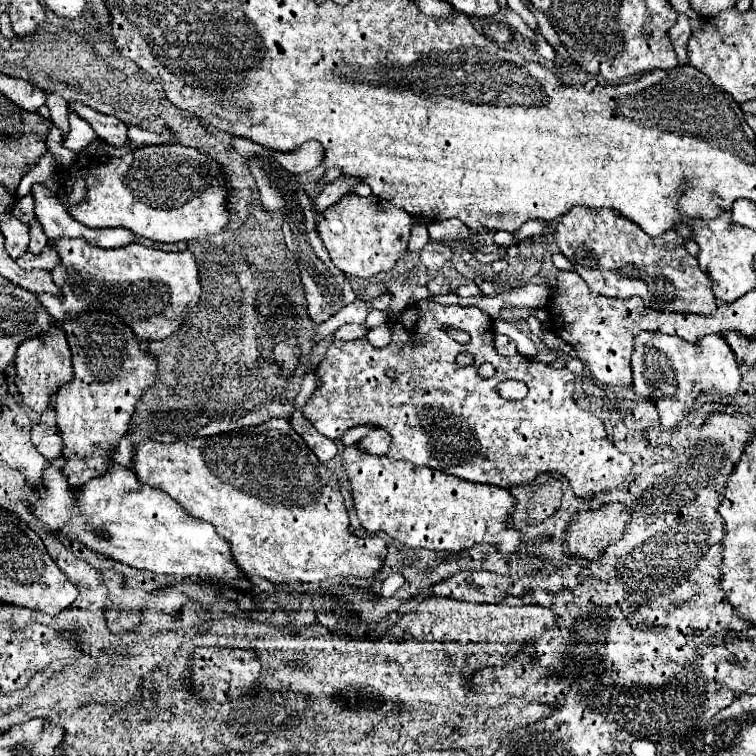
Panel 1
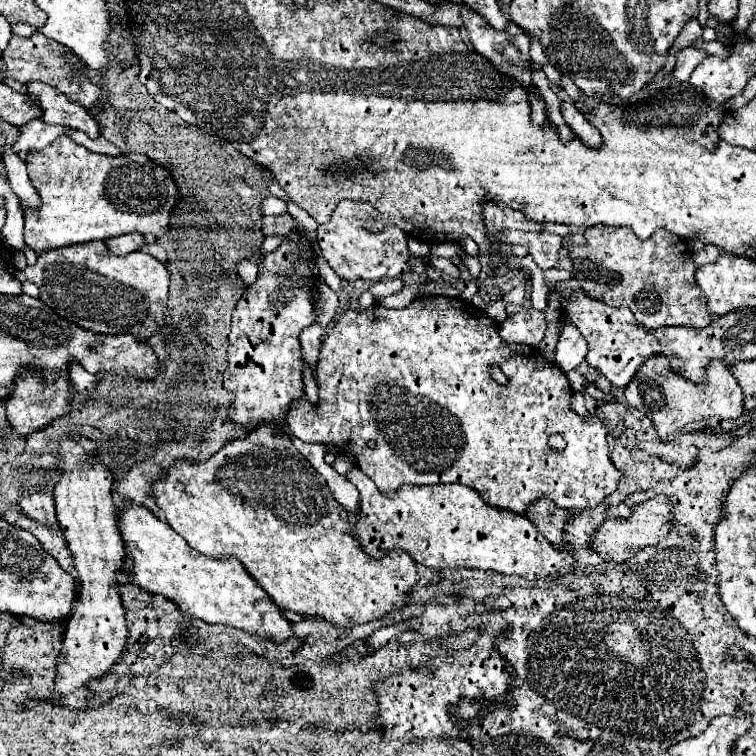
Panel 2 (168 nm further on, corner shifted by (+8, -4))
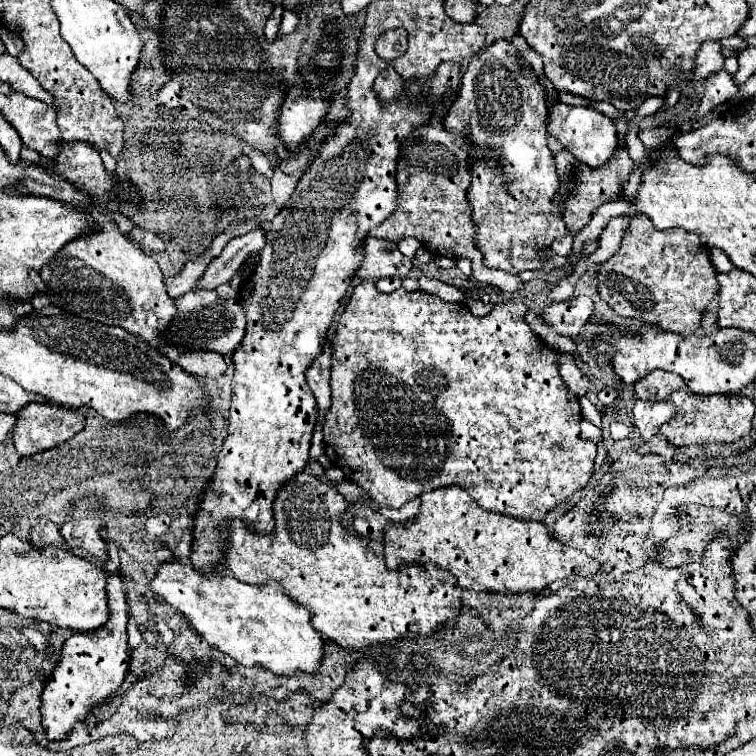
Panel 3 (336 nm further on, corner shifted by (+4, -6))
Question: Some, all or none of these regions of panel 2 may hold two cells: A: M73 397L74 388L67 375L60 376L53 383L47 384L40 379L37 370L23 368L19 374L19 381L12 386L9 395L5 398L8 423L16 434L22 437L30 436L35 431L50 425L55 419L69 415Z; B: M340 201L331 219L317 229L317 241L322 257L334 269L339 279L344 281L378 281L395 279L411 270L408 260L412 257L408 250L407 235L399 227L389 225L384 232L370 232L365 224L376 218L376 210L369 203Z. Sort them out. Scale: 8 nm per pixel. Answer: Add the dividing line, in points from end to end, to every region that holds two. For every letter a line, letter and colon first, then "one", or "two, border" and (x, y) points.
A: one
B: one

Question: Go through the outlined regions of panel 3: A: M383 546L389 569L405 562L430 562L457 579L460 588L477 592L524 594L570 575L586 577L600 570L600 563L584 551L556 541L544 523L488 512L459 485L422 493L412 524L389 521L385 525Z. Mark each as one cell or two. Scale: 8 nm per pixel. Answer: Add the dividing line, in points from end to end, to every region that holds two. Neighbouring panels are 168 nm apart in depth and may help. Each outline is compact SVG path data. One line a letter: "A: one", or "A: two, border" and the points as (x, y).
A: one

